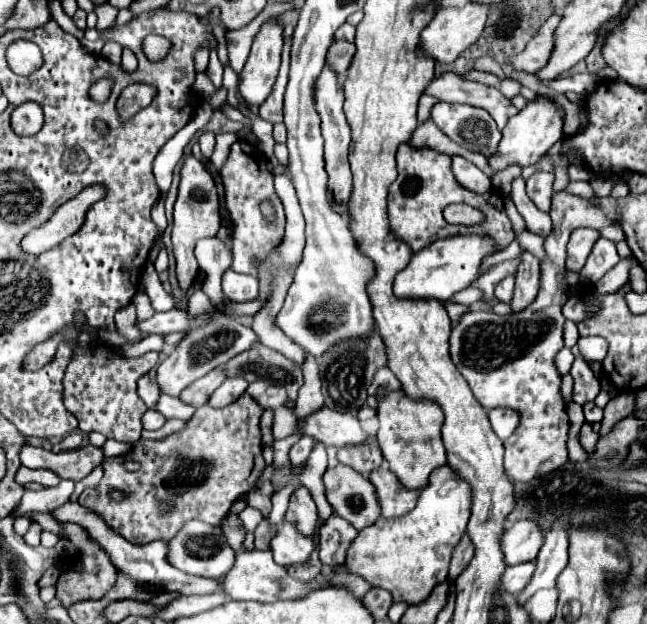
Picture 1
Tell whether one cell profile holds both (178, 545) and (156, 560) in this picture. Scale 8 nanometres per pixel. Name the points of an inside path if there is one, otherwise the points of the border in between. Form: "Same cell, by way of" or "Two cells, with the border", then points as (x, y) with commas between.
Two cells, with the border (166, 541), (166, 559), (172, 567), (190, 575), (219, 580)

